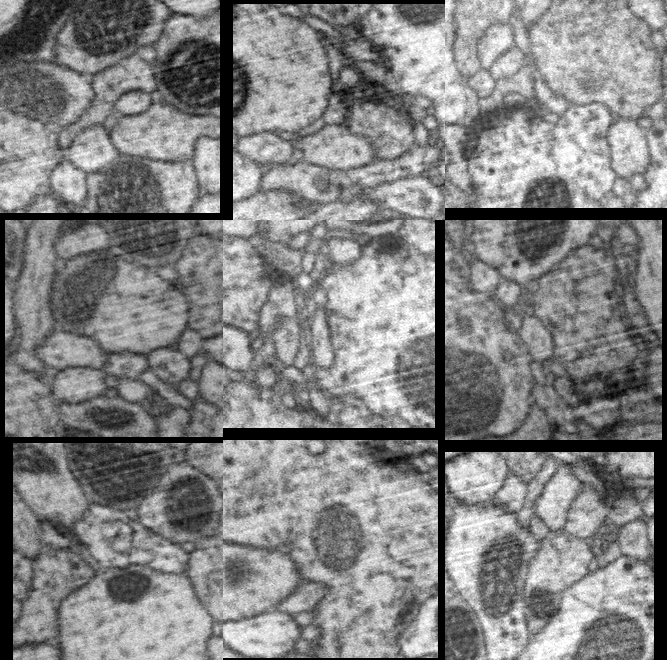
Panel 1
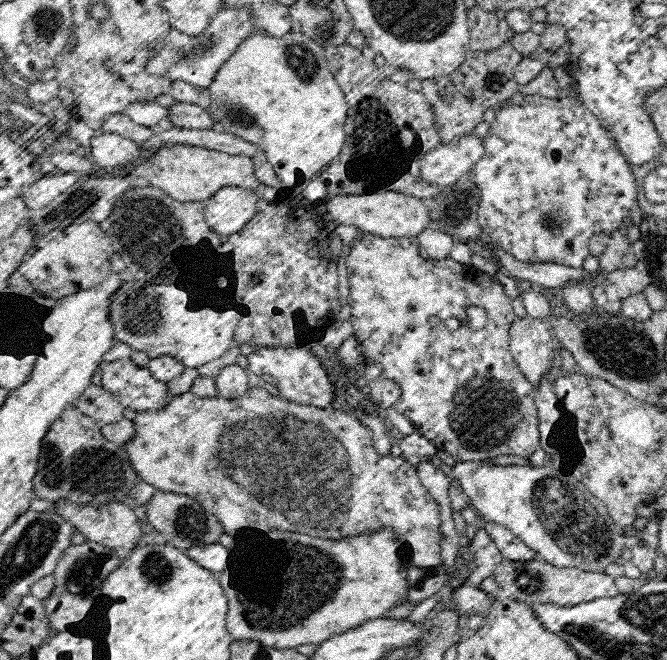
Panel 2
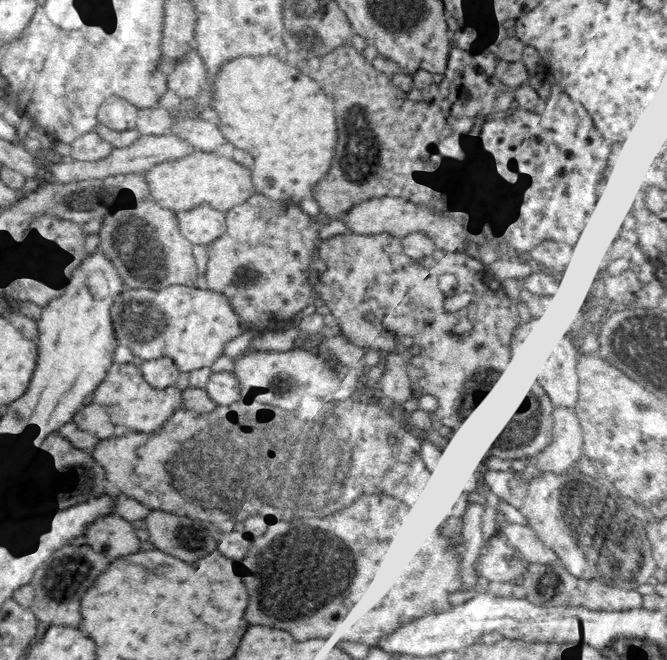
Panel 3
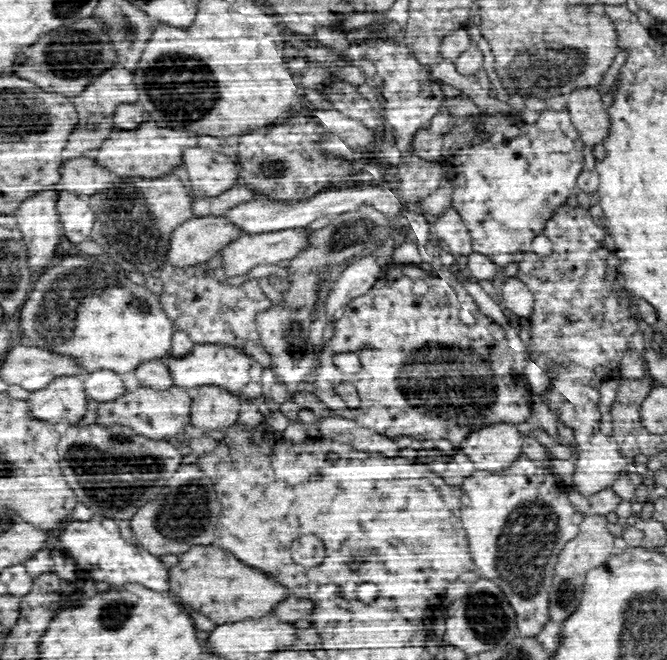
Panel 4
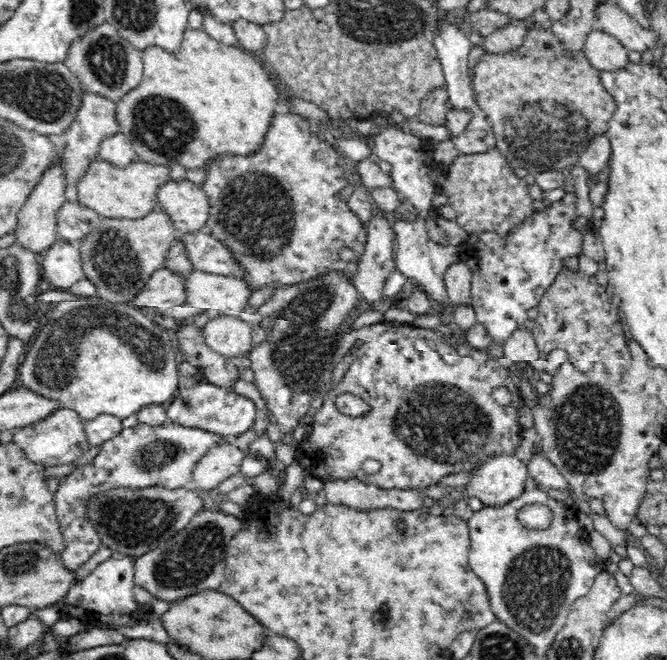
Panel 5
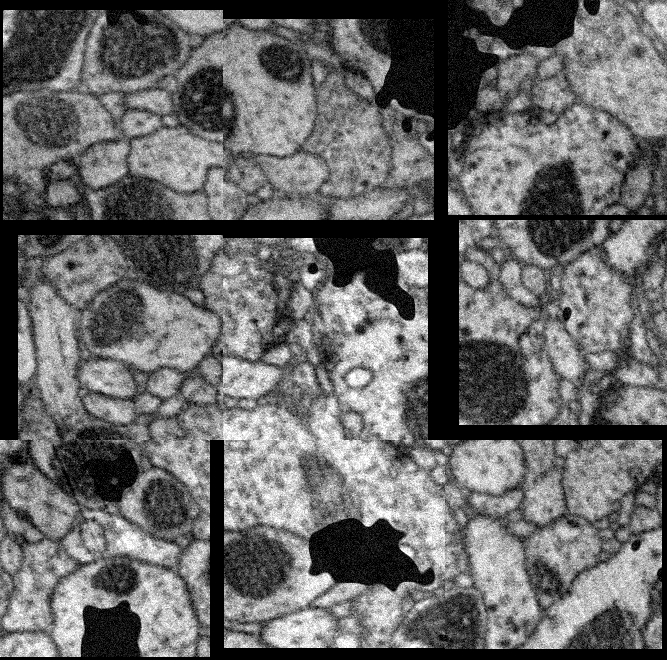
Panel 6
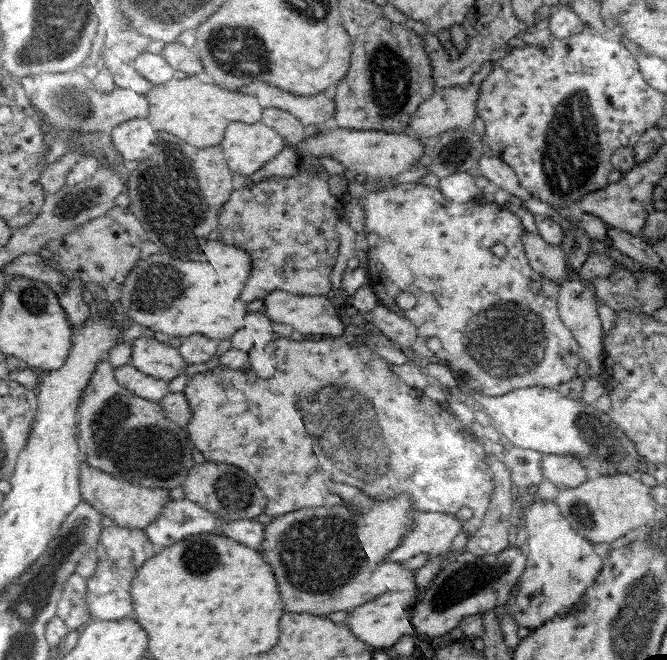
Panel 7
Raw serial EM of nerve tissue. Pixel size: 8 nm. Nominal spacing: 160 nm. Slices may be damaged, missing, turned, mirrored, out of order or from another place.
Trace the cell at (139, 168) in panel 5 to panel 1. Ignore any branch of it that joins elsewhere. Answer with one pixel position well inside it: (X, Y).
(163, 132)

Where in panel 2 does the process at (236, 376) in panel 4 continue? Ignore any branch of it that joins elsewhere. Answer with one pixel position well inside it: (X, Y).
(302, 378)

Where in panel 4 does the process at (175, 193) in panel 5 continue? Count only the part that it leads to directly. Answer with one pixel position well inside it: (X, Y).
(212, 173)

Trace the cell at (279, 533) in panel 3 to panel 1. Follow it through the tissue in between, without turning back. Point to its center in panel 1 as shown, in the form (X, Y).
(223, 582)

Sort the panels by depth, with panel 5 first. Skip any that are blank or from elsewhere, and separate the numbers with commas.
5, 4, 1, 6, 7, 2, 3

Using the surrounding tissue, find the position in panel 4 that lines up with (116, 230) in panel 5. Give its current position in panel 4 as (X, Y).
(126, 186)

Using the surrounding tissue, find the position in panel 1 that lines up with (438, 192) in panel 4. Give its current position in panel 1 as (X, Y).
(462, 198)

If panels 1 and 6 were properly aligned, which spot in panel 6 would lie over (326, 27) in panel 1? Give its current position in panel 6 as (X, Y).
(305, 43)

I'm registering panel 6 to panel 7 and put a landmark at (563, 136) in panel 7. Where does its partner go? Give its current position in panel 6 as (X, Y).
(547, 200)

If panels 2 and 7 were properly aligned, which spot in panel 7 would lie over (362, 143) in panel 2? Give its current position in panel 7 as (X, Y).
(376, 86)

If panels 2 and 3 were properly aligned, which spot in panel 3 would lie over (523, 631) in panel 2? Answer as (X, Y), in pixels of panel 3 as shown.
(551, 633)

